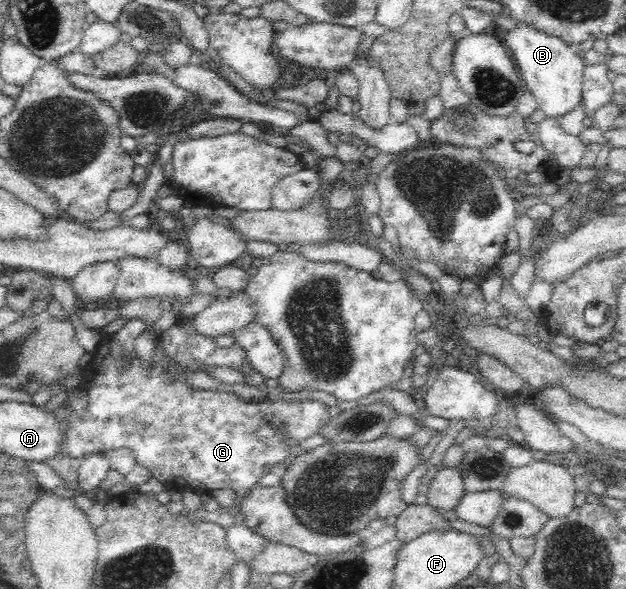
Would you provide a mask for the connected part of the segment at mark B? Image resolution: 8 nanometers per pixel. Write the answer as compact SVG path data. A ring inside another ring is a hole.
M520 21L508 32L498 33L517 75L524 84L524 89L536 97L538 108L543 110L545 118L556 119L578 103L581 104L581 84L585 65L584 58L572 52L574 46L568 48L569 44L560 37L545 34L533 25Z

